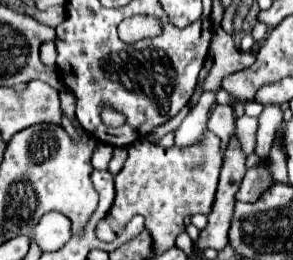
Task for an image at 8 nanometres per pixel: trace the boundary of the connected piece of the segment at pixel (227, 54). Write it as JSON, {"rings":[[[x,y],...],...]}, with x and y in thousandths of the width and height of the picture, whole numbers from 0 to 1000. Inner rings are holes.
{"rings":[[[758,100],[730,108],[724,131],[724,169],[717,169],[717,208],[730,223],[730,254],[693,315],[693,350],[741,346],[771,292],[819,277],[846,254],[867,246],[874,215],[860,200],[826,200],[799,177],[799,154],[778,123],[758,115]]]}

